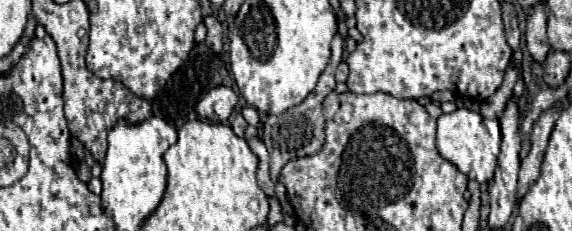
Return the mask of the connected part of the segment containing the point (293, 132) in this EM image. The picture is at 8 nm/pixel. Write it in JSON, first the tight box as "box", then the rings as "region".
{"box":[260,33,344,183],"region":[[[340,33],[334,35],[332,39],[332,57],[328,67],[324,69],[324,73],[320,75],[320,81],[316,85],[316,89],[296,107],[280,113],[280,115],[268,115],[268,119],[262,123],[262,133],[260,139],[264,141],[266,149],[270,151],[270,177],[276,183],[280,177],[282,167],[298,157],[308,157],[308,155],[316,155],[320,151],[320,147],[324,145],[324,113],[322,113],[322,103],[326,99],[328,93],[334,91],[336,81],[334,81],[334,71],[338,67],[338,63],[342,61],[342,51],[344,51],[344,37]]]}

